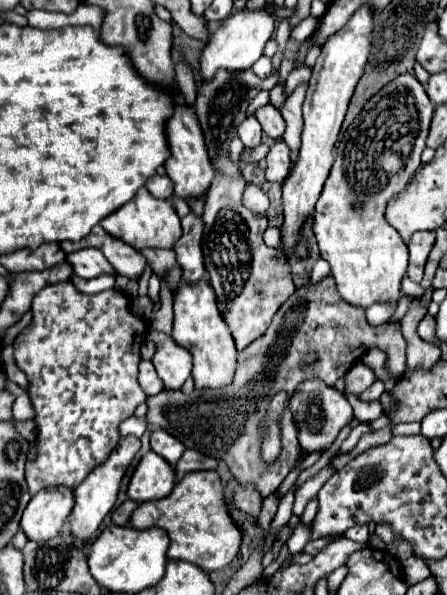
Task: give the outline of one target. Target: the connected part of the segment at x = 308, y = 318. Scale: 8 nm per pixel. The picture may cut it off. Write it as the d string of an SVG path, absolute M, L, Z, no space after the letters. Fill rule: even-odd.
M327 275L319 283L309 281L297 287L295 293L279 307L269 329L259 339L249 343L243 351L239 351L235 377L227 387L201 391L193 389L191 395L185 395L179 389L163 389L157 395L147 397L145 421L153 427L169 431L189 449L213 455L215 459L221 457L239 483L253 485L259 495L267 497L281 485L281 481L285 479L285 465L293 465L301 449L297 441L297 429L293 425L293 415L289 411L289 405L285 405L283 417L279 421L281 453L275 463L265 463L261 459L261 431L271 397L279 391L285 391L289 401L293 397L293 391L297 391L297 387L305 379L313 377L333 387L335 381L343 377L351 369L351 365L361 361L361 357L373 347L389 355L389 373L397 377L405 373L407 341L401 333L401 321L387 321L377 327L369 325L365 319L365 311L341 299L335 279ZM305 351L319 353L319 363L309 371L301 371L299 367L301 355L305 355Z

